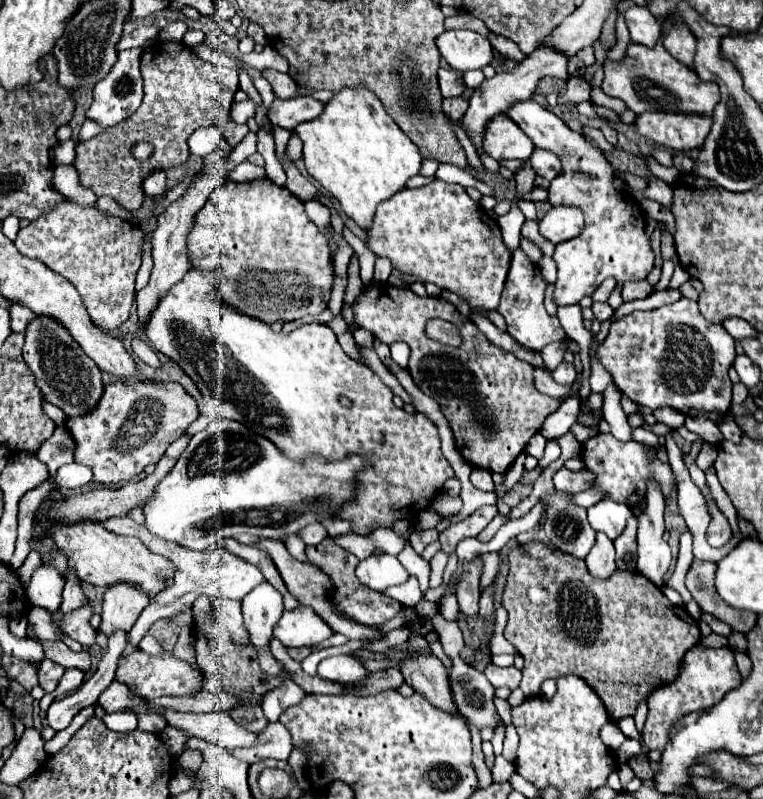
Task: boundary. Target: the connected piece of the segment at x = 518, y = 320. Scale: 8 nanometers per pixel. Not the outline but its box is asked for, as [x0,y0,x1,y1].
[497,249,565,351]

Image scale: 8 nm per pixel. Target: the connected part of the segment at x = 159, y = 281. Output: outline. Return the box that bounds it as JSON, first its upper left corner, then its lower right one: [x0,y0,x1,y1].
[137,151,229,325]

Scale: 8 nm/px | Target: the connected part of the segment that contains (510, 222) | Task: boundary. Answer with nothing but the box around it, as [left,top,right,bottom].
[497,207,525,251]

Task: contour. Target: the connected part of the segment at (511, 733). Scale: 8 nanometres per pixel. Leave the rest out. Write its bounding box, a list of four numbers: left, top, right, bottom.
[502,724,519,763]

